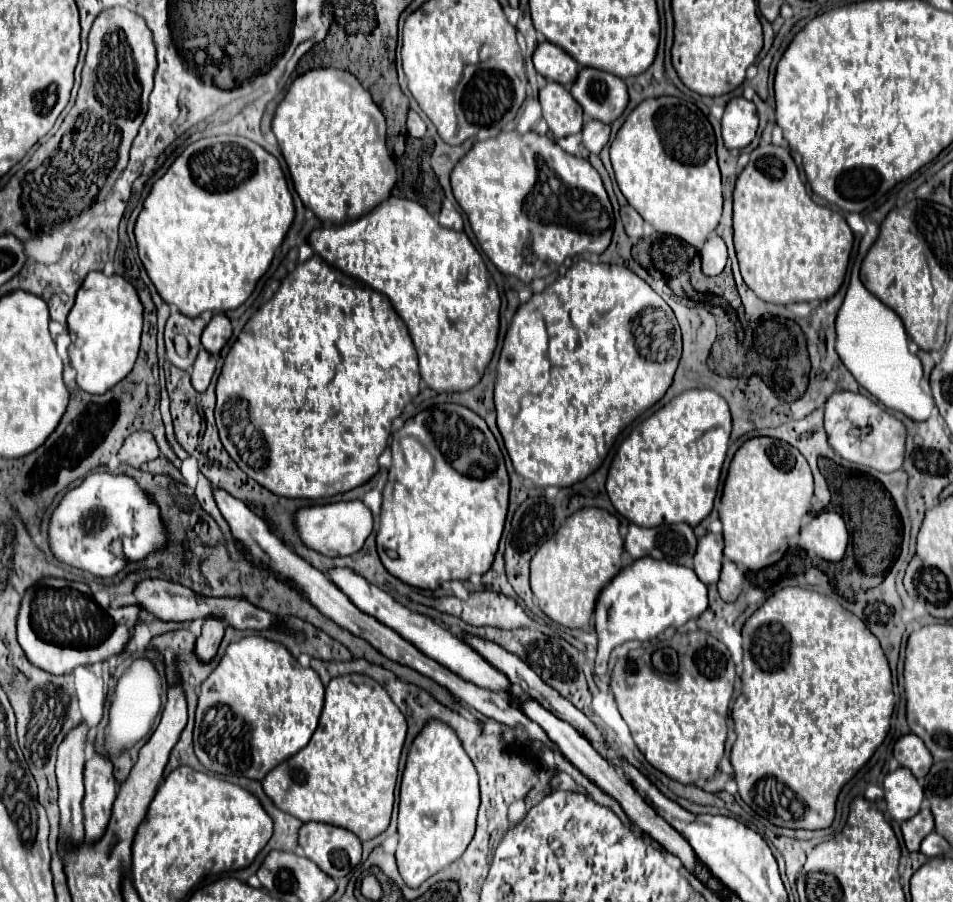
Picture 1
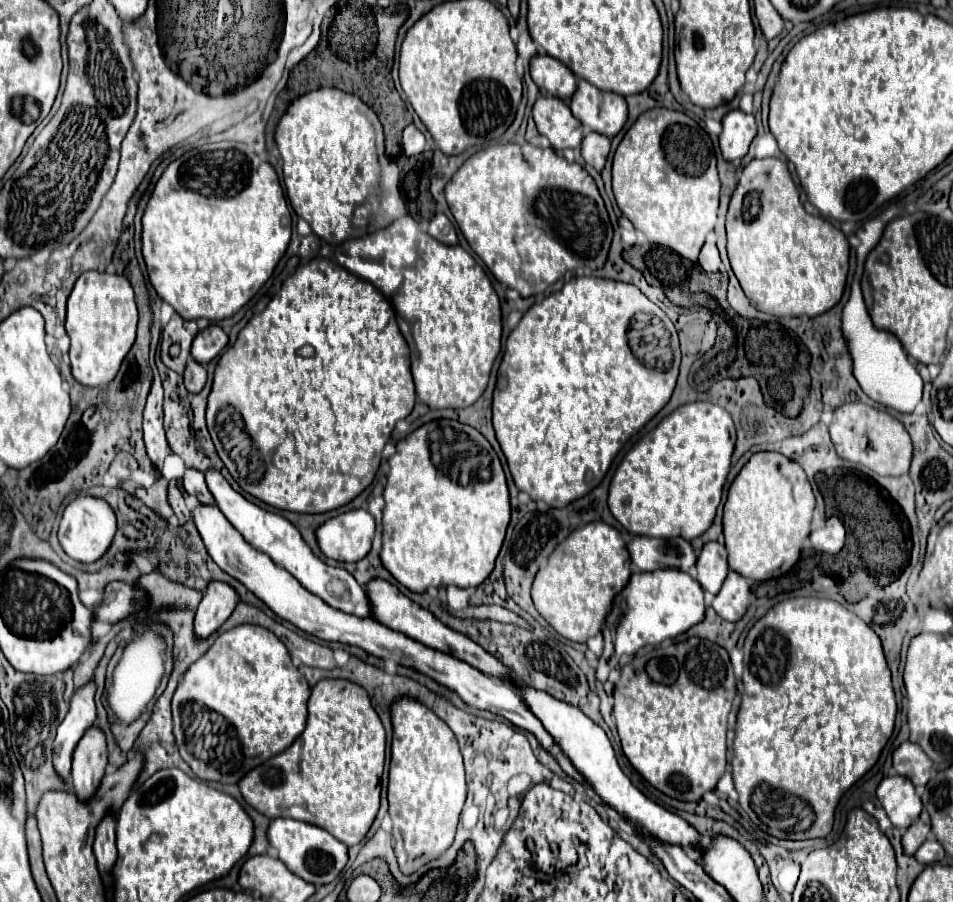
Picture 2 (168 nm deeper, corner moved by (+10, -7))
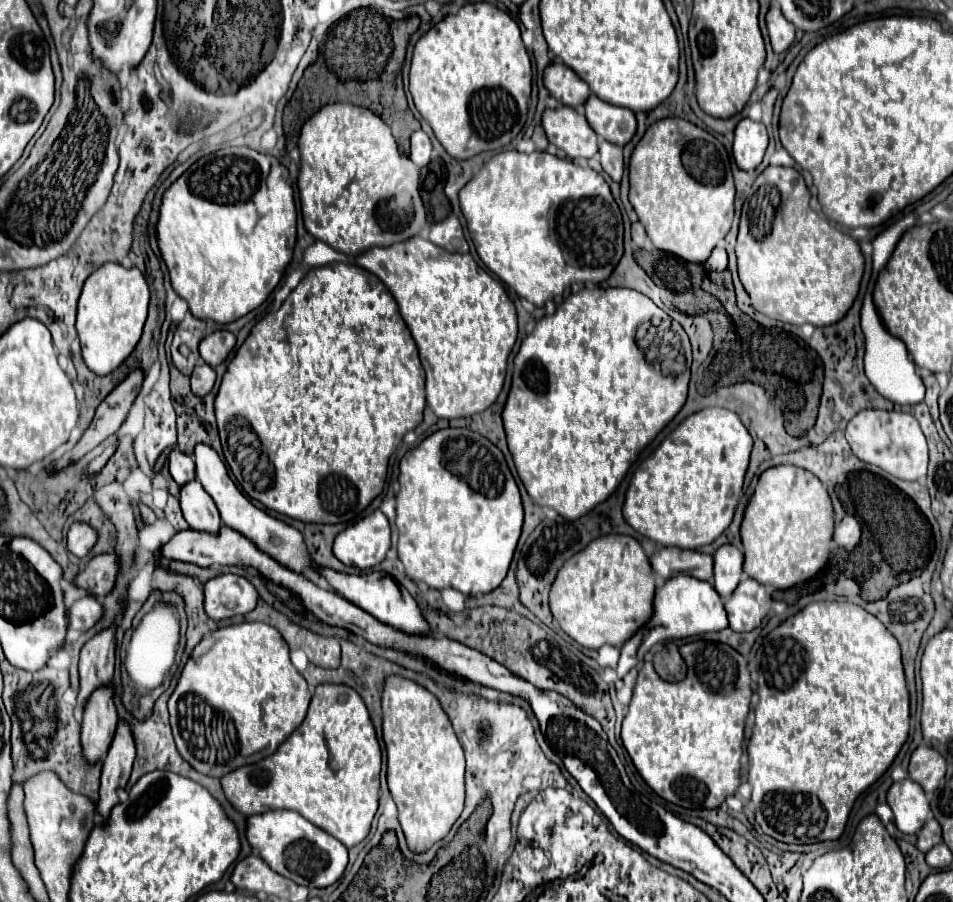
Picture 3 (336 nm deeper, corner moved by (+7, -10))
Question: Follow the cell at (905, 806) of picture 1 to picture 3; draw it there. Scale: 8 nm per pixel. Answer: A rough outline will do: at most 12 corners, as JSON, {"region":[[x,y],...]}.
{"region":[[908,777],[890,787],[896,827],[920,831],[930,813],[924,789]]}

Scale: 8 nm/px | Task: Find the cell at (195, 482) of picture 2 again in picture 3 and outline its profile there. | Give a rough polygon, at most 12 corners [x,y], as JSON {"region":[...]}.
{"region":[[170,451],[170,475],[178,485],[194,479],[190,455]]}

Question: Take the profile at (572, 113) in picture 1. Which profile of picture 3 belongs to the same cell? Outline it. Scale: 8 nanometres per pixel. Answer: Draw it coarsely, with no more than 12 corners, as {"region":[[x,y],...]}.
{"region":[[572,107],[546,109],[548,141],[570,159],[598,153],[598,135]]}

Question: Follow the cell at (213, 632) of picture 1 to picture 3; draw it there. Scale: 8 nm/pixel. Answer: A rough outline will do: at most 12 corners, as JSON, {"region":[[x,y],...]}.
{"region":[[240,575],[204,585],[212,619],[246,615],[256,607],[256,587]]}

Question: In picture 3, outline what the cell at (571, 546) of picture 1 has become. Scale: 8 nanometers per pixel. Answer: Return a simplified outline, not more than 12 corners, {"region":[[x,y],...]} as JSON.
{"region":[[608,535],[562,567],[550,609],[582,647],[652,619],[654,573]]}

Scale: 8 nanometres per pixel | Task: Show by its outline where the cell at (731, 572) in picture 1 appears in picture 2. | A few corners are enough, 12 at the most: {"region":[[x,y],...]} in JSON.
{"region":[[729,570],[711,606],[735,622],[749,606],[749,582]]}

